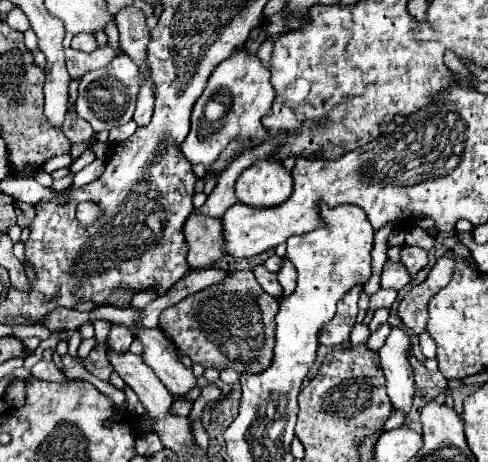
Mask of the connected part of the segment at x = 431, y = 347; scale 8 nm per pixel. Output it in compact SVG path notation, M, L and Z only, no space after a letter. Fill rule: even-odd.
M425 331L423 335L419 335L419 345L421 349L423 349L423 355L427 359L435 359L436 358L436 344L433 339L431 339L431 335Z

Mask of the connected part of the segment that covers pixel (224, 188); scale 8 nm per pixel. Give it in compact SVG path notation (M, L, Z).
M259 145L259 149L255 149L255 153L251 153L251 157L239 157L239 161L235 161L235 165L231 165L231 169L227 169L227 173L223 173L223 177L217 177L217 187L213 189L213 193L207 197L207 203L199 209L195 209L195 213L205 213L211 215L215 219L221 219L223 213L235 205L235 181L237 177L253 165L255 159L263 159L263 153L267 153L267 145Z

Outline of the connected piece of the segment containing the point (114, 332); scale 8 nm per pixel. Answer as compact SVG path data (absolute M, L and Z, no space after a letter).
M113 325L113 327L111 327L111 333L109 333L109 337L107 337L107 343L109 343L109 347L111 347L115 353L127 353L131 341L133 341L131 331L129 331L125 325Z

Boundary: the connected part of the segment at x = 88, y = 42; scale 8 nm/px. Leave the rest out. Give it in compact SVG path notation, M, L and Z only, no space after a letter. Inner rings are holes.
M79 33L79 35L73 37L71 47L73 47L73 49L79 49L79 51L87 51L87 53L91 53L91 51L97 49L95 35L93 35L93 33Z

